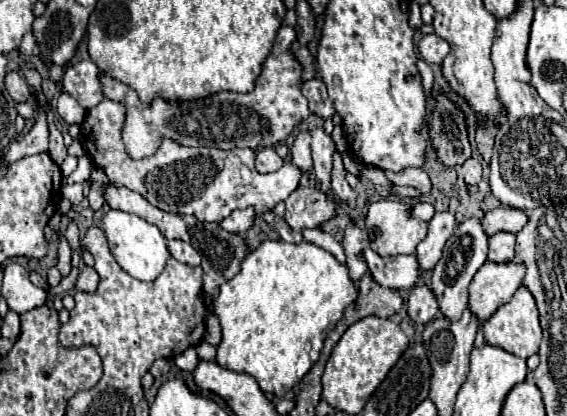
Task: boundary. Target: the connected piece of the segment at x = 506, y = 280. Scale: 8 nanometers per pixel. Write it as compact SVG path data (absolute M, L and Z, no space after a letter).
M485 262L469 286L469 308L479 320L487 320L501 304L505 304L521 286L525 276L523 264Z

